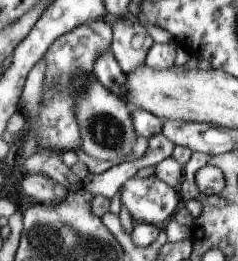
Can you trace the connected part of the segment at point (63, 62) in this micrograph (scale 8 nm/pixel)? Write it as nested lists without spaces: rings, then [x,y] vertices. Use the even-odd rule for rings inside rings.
[[[104,20],[89,21],[80,27],[59,37],[45,53],[42,61],[46,66],[44,83],[42,86],[41,106],[39,115],[35,119],[37,137],[24,134],[26,139],[22,141],[21,156],[27,160],[40,149],[53,149],[53,151],[76,151],[82,148],[81,129],[76,118],[76,92],[78,84],[83,78],[91,78],[96,60],[106,53],[112,45],[112,25]]]

